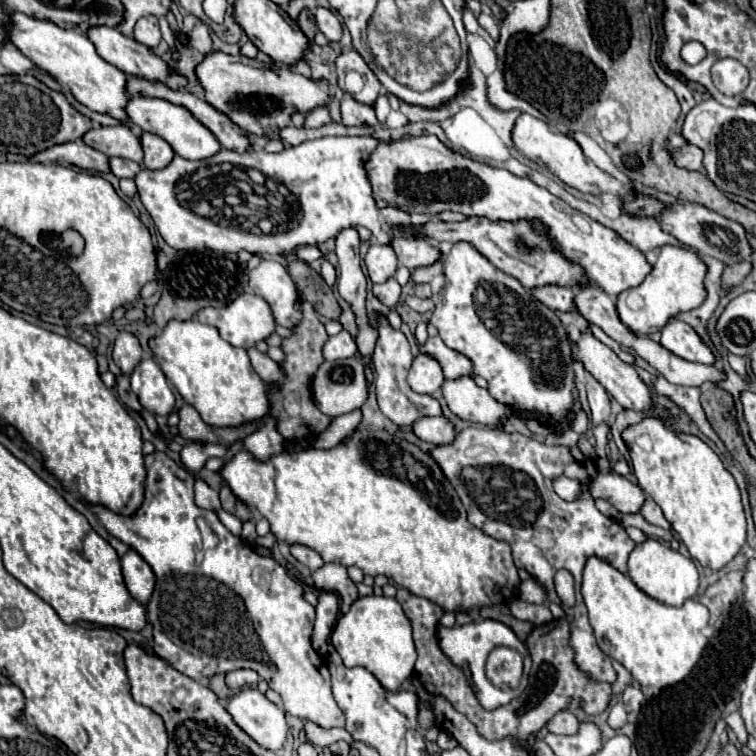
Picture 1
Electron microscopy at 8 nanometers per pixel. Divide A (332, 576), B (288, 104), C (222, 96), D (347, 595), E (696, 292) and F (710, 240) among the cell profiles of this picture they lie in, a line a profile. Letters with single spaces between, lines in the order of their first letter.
A D
B C
E
F

